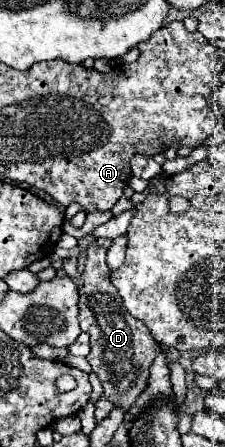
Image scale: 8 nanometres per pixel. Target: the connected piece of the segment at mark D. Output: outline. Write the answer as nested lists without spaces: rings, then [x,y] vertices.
[[[91,245],[85,253],[87,259],[81,275],[83,285],[79,287],[79,325],[91,335],[91,353],[87,355],[87,361],[103,385],[103,397],[107,397],[113,407],[121,407],[125,413],[131,405],[135,405],[139,393],[147,389],[149,367],[161,345],[151,337],[147,327],[125,309],[121,295],[109,279],[111,271],[105,263],[105,249]]]

